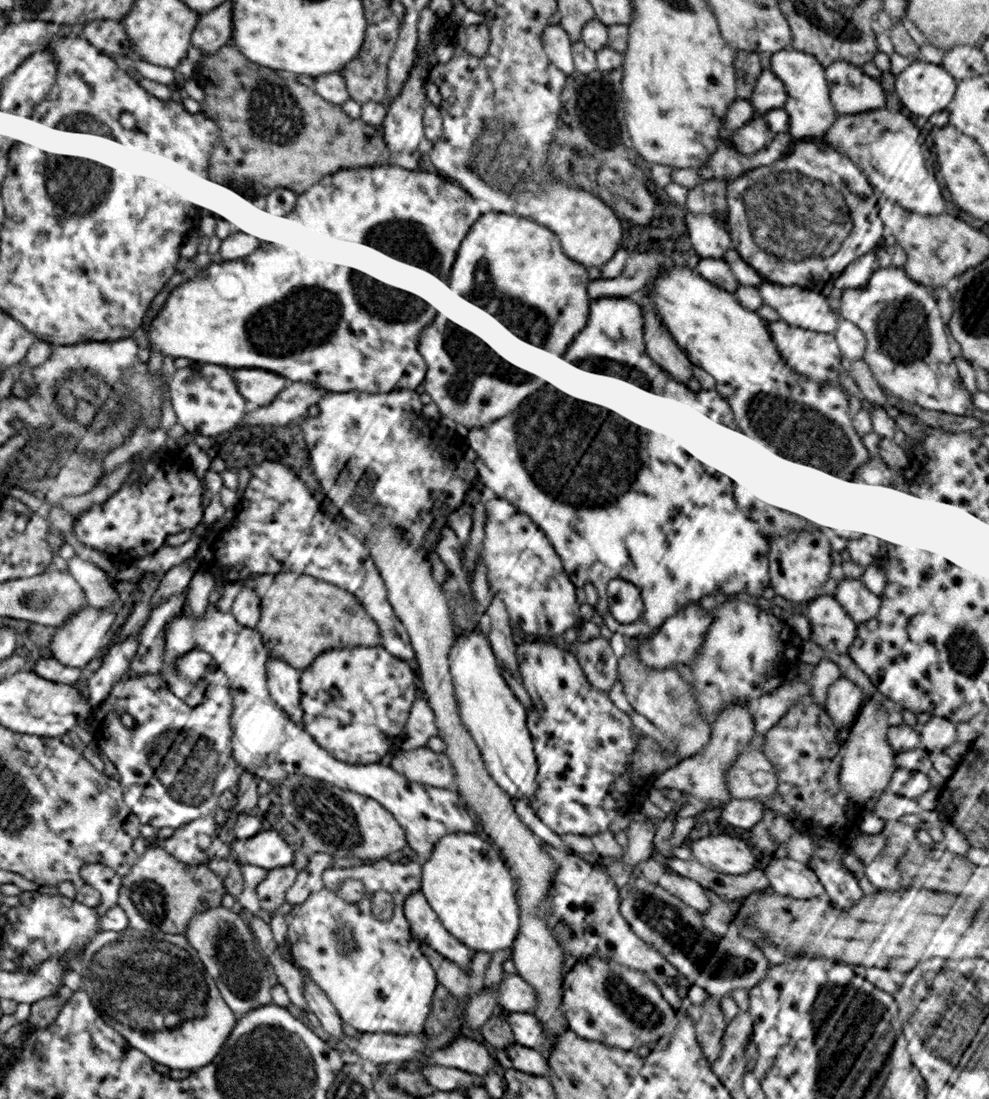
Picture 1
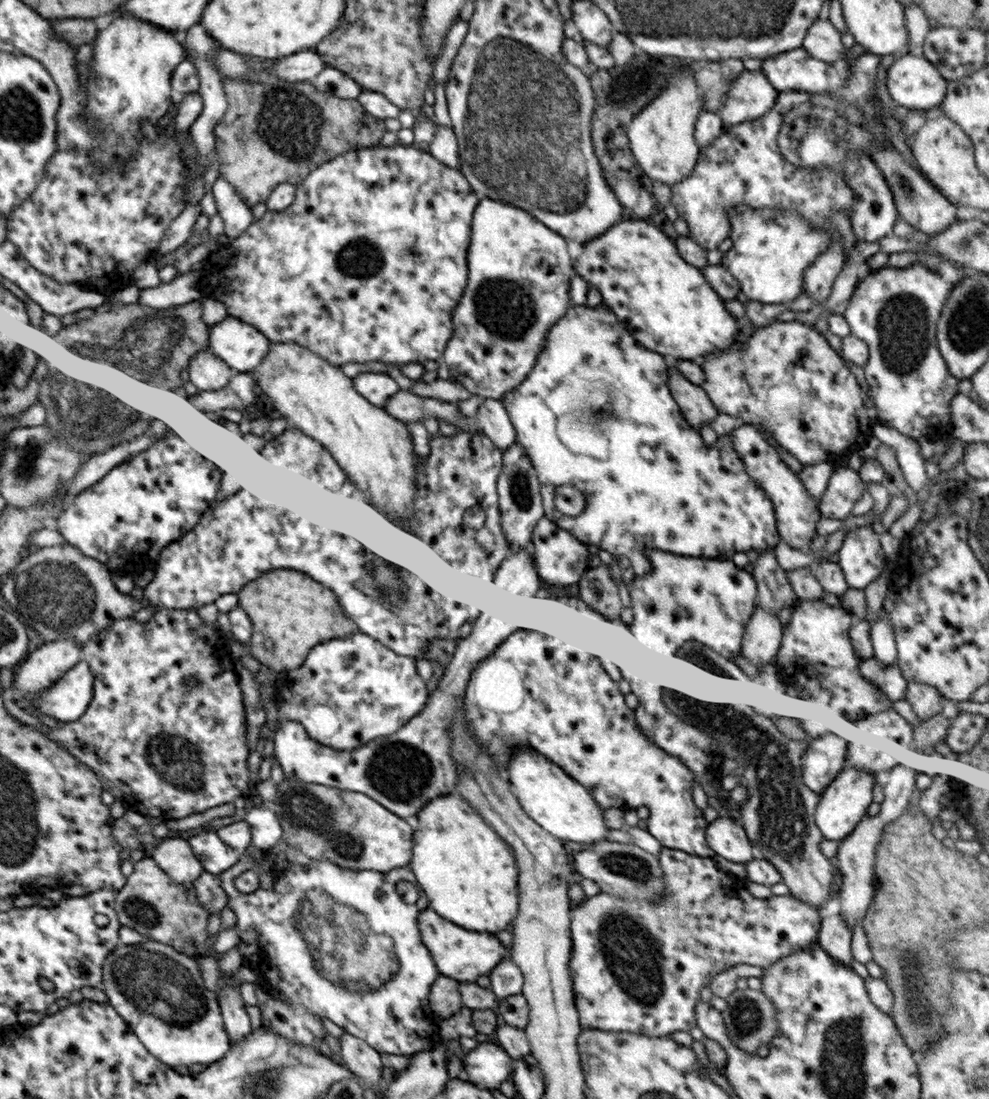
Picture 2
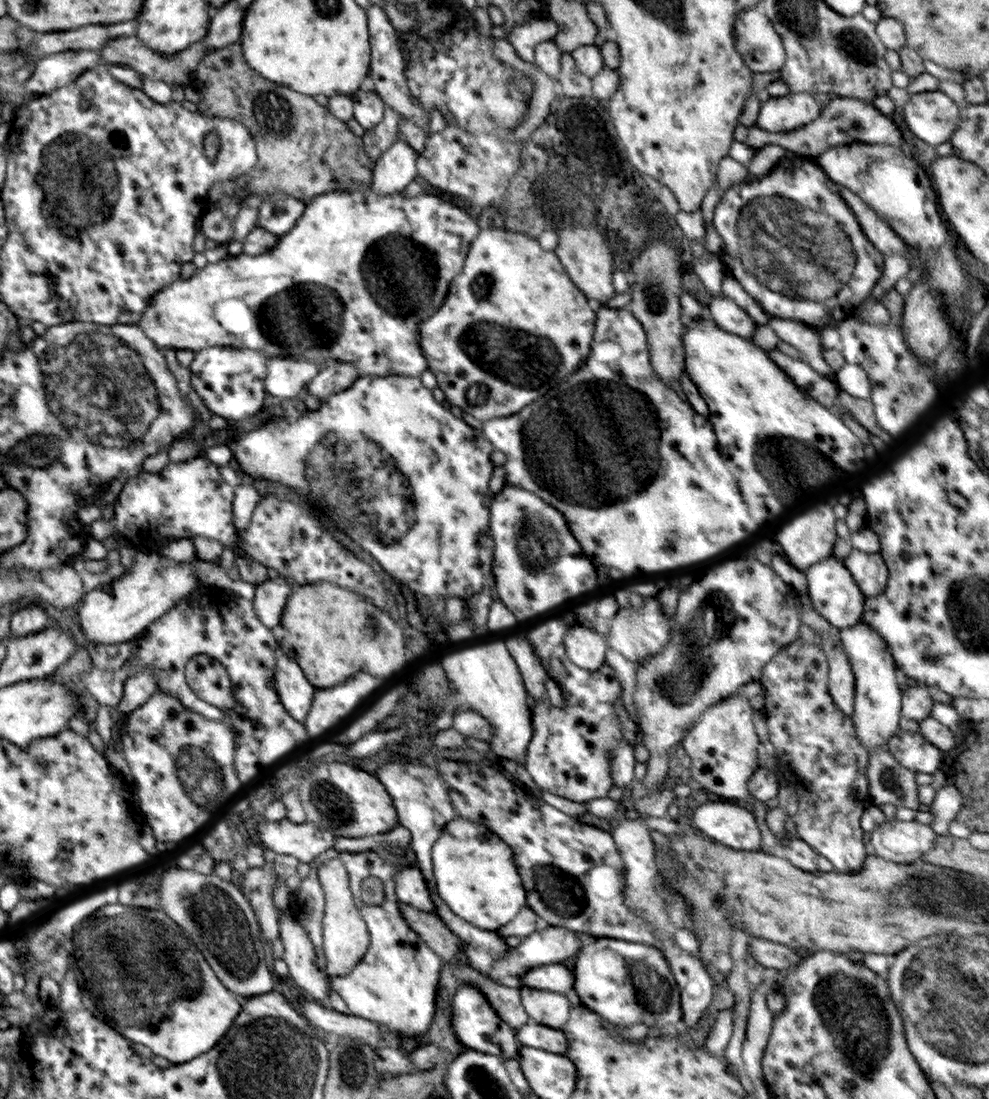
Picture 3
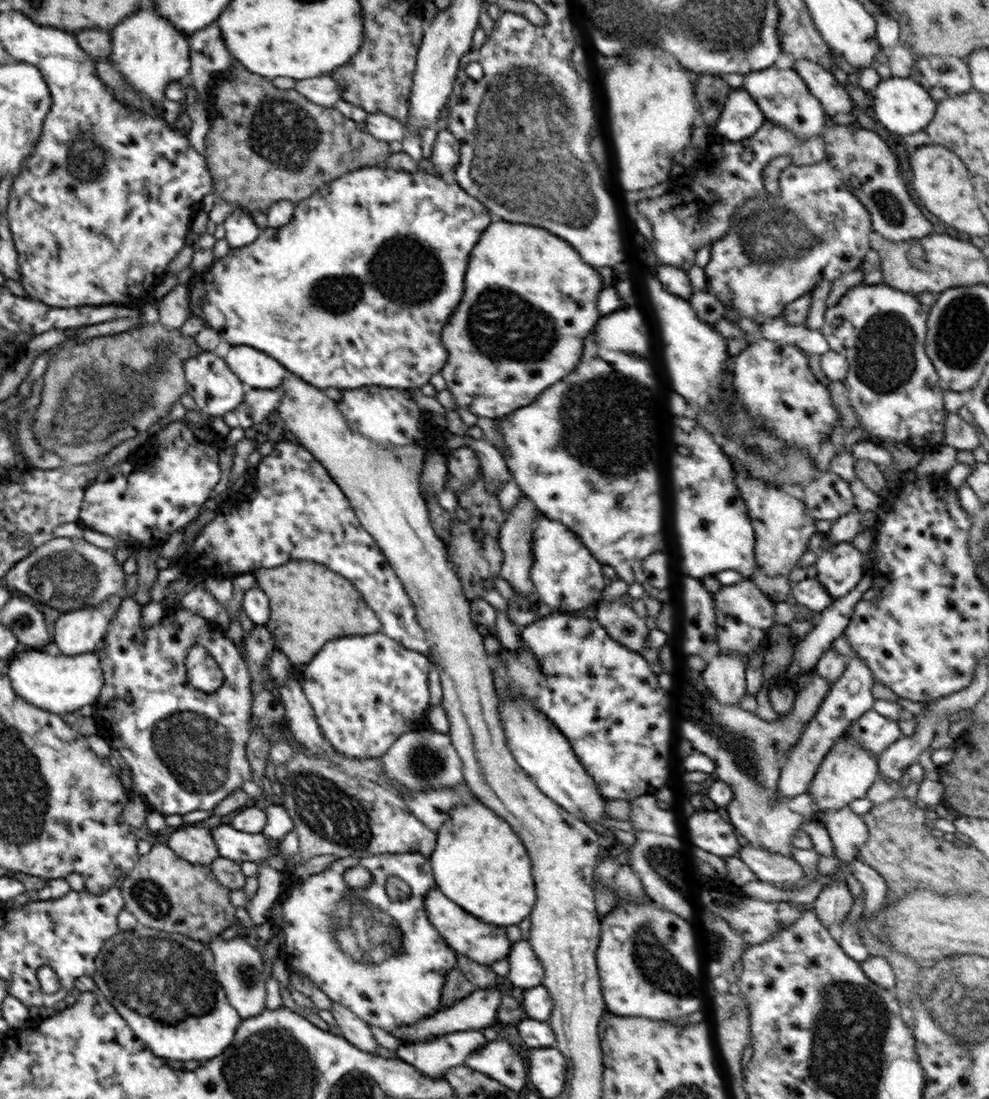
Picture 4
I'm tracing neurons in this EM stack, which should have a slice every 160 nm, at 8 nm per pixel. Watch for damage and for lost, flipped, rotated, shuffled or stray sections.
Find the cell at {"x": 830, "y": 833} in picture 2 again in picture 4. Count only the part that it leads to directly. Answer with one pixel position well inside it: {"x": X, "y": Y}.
{"x": 848, "y": 771}

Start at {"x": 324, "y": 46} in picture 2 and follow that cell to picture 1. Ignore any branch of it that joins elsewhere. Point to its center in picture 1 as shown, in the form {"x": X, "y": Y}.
{"x": 366, "y": 77}

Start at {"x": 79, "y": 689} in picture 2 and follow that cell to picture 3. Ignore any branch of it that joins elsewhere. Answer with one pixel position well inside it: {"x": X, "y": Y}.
{"x": 36, "y": 708}

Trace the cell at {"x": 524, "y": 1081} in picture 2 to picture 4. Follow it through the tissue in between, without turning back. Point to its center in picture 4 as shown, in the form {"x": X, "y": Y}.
{"x": 547, "y": 1066}

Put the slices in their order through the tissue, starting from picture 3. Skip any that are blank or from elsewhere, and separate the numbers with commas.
3, 1, 4, 2

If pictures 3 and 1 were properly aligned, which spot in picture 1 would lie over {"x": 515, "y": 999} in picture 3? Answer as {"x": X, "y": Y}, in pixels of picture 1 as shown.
{"x": 509, "y": 1025}

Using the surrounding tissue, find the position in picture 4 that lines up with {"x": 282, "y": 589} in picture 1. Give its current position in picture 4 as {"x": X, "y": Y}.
{"x": 293, "y": 581}

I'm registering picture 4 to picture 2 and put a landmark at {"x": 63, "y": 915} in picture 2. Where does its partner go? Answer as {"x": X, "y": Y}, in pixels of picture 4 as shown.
{"x": 69, "y": 908}

